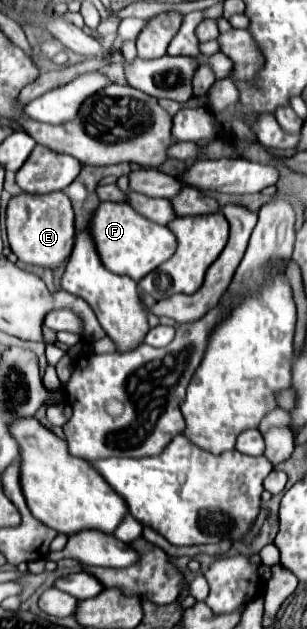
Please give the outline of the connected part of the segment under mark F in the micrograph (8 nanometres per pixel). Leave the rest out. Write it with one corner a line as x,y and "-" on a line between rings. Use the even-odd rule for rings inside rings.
100,203
92,213
88,229
102,265
116,275
128,275
134,281
146,277
176,251
176,237
168,227
138,215
126,203

